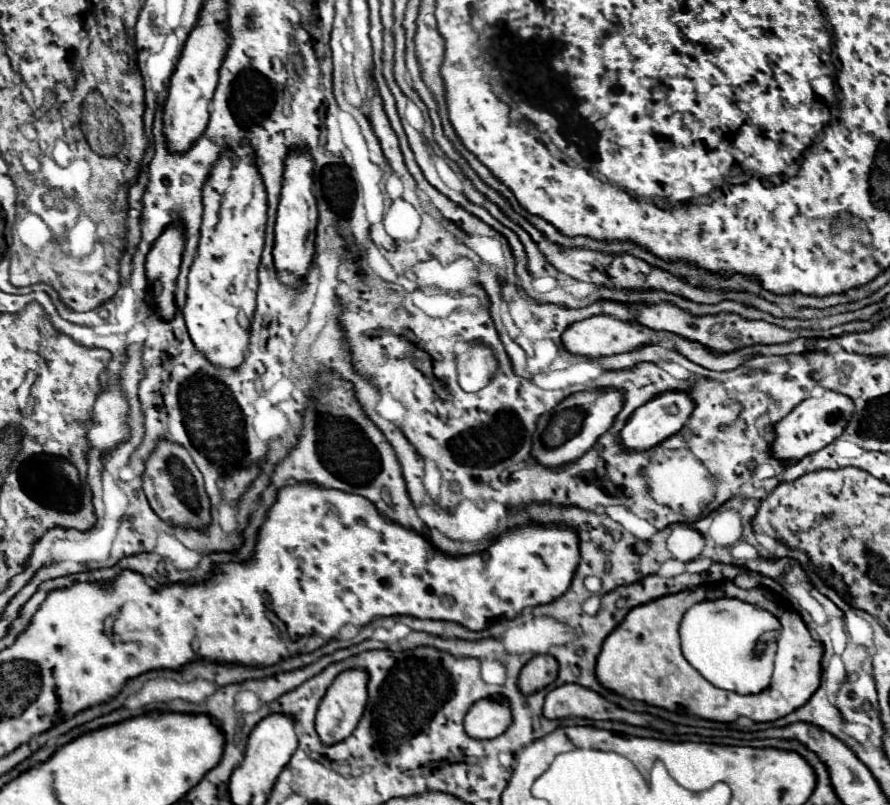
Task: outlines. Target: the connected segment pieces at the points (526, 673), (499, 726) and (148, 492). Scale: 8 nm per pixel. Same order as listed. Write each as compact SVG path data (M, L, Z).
M537 654L533 656L521 670L519 674L519 688L523 694L533 694L549 684L555 682L557 678L559 664L551 654Z
M507 698L477 700L465 716L465 730L471 738L487 740L503 734L511 726L511 706Z
M167 438L157 440L157 446L153 448L151 456L145 462L143 490L151 508L165 522L171 522L175 526L185 526L185 528L187 526L205 528L211 522L211 510L209 510L211 504L203 488L203 476L197 470L189 452L181 444L169 442Z

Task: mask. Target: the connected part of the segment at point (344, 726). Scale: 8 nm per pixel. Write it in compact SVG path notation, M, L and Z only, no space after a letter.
M351 668L341 672L327 688L327 694L319 704L317 720L315 720L317 732L325 744L337 744L339 740L345 740L355 730L367 704L367 682L369 682L369 674L363 668Z

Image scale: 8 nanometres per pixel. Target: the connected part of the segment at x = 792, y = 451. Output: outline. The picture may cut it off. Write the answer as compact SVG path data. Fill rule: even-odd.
M825 390L825 394L819 398L803 400L799 406L793 408L793 412L789 412L779 424L775 424L777 438L775 438L775 444L771 446L771 456L775 456L777 460L797 462L803 456L825 448L827 444L831 444L841 436L853 412L855 412L853 400L847 394L841 394L835 390Z

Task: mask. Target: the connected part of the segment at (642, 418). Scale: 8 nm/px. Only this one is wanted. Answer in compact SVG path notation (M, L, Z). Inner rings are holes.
M681 390L663 392L633 412L633 416L629 418L629 422L625 424L625 428L621 432L621 444L631 450L647 450L651 446L657 446L659 442L673 436L675 432L679 432L685 426L693 408L695 408L695 404L687 392L681 392ZM671 408L679 408L681 412L675 414L675 410L671 410Z

